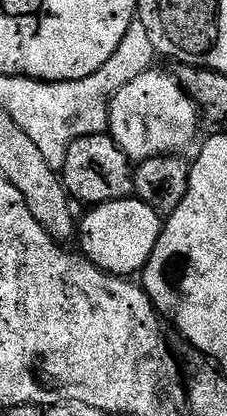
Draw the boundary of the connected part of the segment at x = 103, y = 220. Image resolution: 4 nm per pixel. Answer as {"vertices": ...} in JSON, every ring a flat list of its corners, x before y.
{"vertices":[[132,197,130,199,118,199,112,203,100,203,92,206,87,216,80,218,77,223,77,243,80,243,82,254,87,256,88,261,94,267,100,267,110,275,131,277,134,273,142,272,149,257,153,253,153,245,157,245,159,235,163,232,164,220,149,205,145,205,142,199]]}

